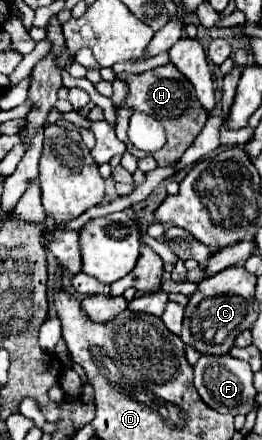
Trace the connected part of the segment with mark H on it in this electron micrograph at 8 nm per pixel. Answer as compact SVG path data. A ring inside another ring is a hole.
M165 64L165 66L159 66L155 70L147 70L143 74L129 74L129 72L119 72L117 74L119 80L127 82L127 96L125 96L125 102L123 106L117 110L117 136L119 140L123 140L127 144L127 150L141 158L145 156L141 150L135 150L135 146L129 142L127 138L127 126L129 126L129 116L135 112L135 110L141 110L141 112L147 112L149 116L157 118L165 132L167 132L167 142L165 146L155 152L155 160L159 166L171 166L175 162L181 160L183 152L195 142L197 134L203 130L205 122L207 122L207 112L199 106L197 98L195 98L195 90L191 86L191 82L171 64Z

